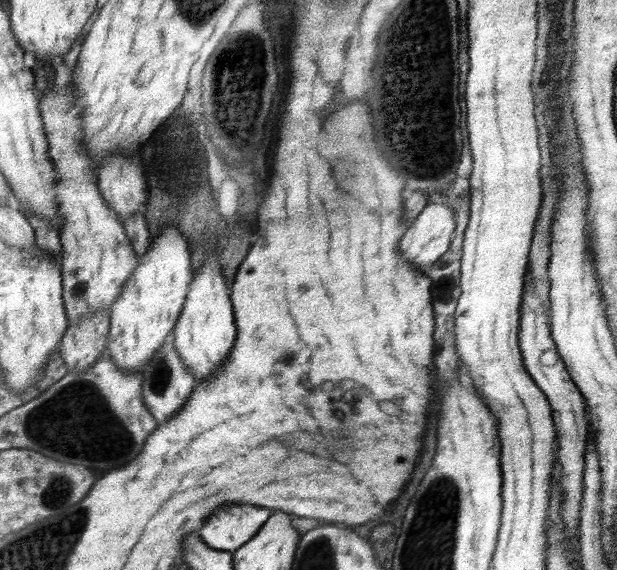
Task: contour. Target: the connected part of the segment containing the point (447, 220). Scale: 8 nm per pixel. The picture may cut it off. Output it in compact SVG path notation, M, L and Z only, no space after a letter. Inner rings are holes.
M427 203L399 241L399 252L409 264L424 271L449 249L456 229L451 206Z

